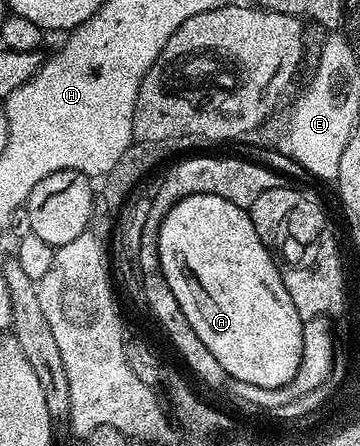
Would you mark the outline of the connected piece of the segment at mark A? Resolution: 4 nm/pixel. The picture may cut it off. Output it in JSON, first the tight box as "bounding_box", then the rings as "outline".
{"bounding_box":[158,196,307,392],"outline":[[[187,196],[167,212],[159,228],[158,252],[163,276],[194,328],[195,336],[203,340],[228,377],[233,382],[245,382],[246,387],[258,386],[270,392],[277,392],[280,386],[281,389],[288,387],[306,357],[303,336],[307,326],[283,284],[272,254],[263,244],[259,232],[255,232],[255,224],[248,213],[221,196]]]}

